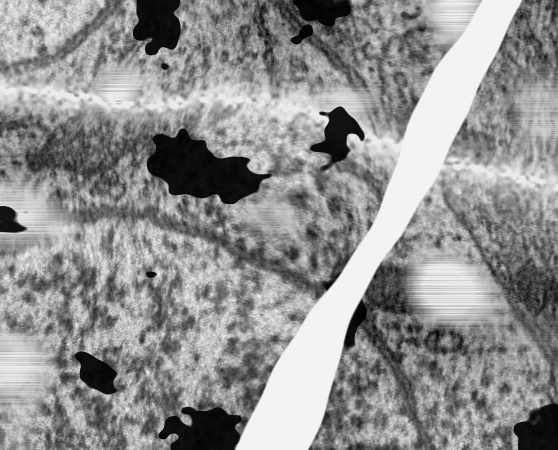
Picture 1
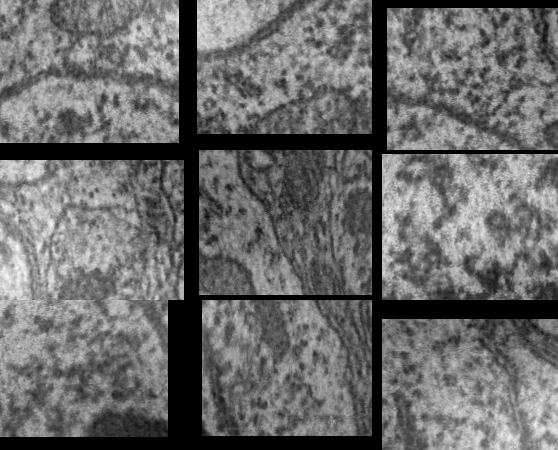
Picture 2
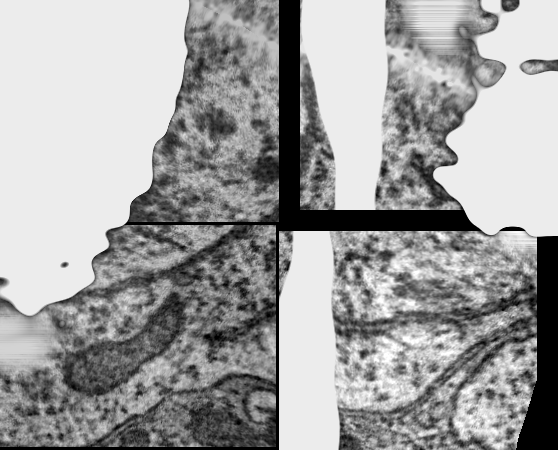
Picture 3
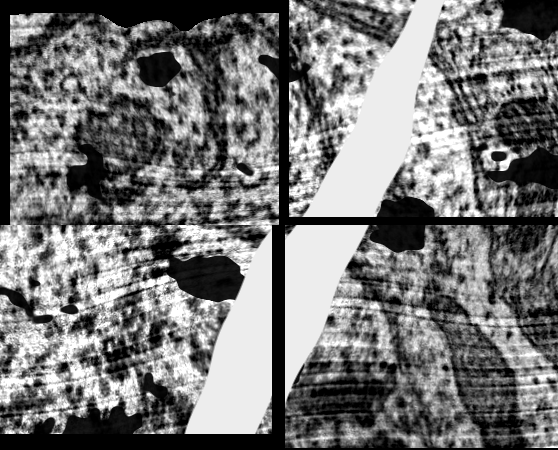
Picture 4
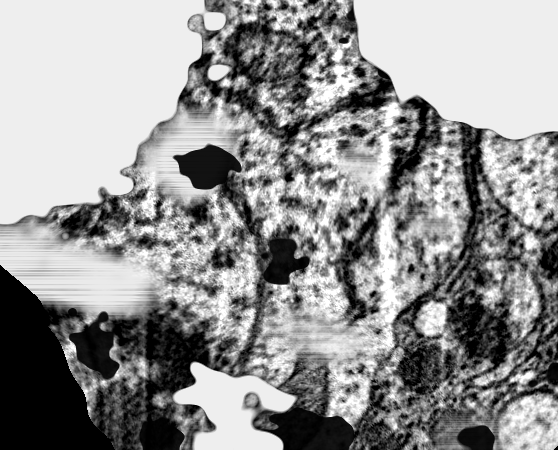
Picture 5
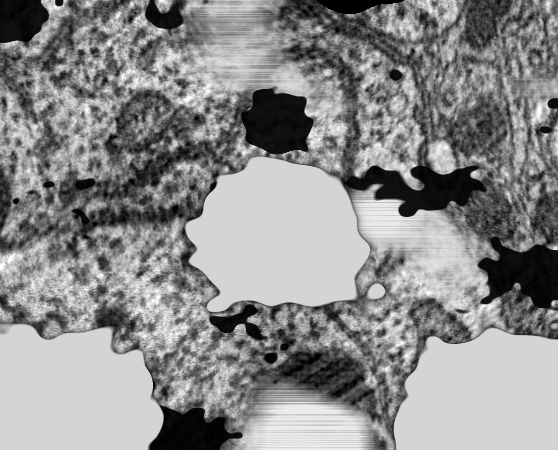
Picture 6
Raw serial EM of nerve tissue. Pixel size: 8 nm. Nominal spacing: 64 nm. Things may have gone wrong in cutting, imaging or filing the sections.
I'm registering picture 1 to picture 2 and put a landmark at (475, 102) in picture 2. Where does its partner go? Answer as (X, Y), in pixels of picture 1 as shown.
(251, 226)

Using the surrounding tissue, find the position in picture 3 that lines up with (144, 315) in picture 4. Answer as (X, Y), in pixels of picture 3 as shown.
(197, 138)

